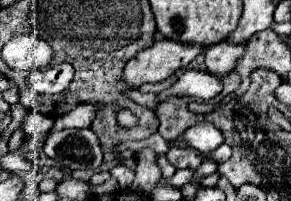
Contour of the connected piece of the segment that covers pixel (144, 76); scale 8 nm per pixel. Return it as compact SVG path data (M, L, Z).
M160 39L124 65L124 81L130 89L164 81L176 69L186 67L196 55L200 55L200 47L186 47L170 39Z

